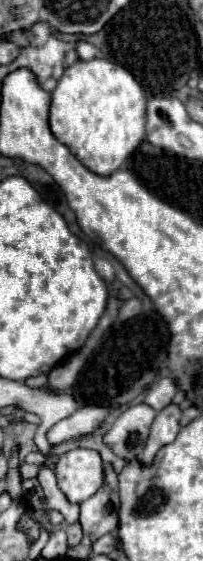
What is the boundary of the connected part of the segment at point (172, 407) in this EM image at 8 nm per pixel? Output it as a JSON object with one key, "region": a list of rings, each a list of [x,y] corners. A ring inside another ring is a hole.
{"region":[[[169,404],[165,410],[157,412],[157,418],[151,426],[151,434],[149,434],[149,440],[145,444],[145,450],[143,450],[143,456],[141,456],[141,462],[145,464],[151,464],[153,456],[157,454],[157,450],[169,442],[175,440],[179,428],[181,428],[181,408],[177,404]]]}

